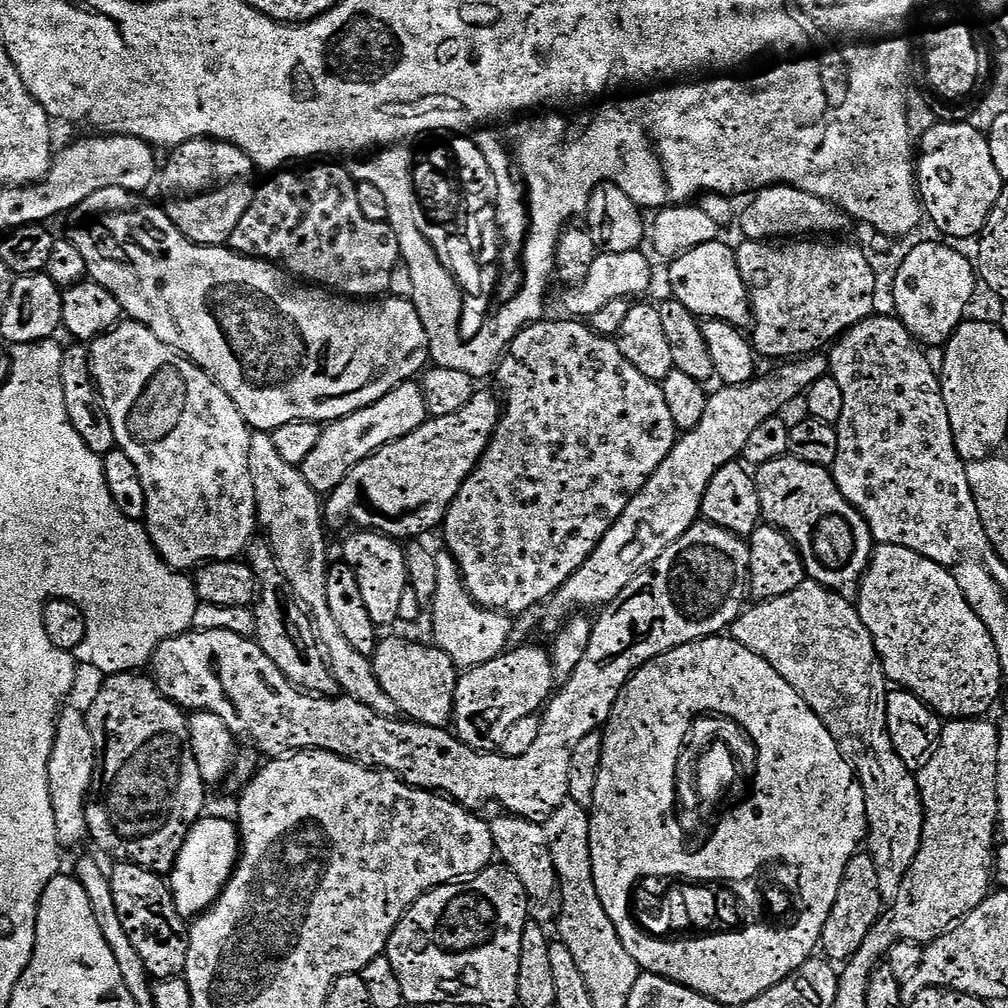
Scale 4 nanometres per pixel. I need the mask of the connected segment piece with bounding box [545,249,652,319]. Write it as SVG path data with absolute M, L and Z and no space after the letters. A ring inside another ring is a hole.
M636 249L626 254L599 255L588 267L585 277L578 283L567 285L564 291L554 289L549 291L545 301L545 317L547 319L587 318L610 301L620 302L623 301L622 298L630 296L641 297L638 295L644 293L652 282L651 259L642 253L643 251ZM606 266L608 266L608 274L606 274Z

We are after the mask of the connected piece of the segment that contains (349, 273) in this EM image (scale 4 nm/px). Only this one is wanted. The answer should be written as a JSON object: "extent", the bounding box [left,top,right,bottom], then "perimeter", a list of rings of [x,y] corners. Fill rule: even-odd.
{"extent":[227,162,401,298],"perimeter":[[[312,162],[307,166],[297,167],[293,172],[288,172],[290,170],[280,170],[272,176],[260,189],[256,192],[256,197],[252,200],[252,205],[245,207],[243,211],[239,213],[239,220],[236,225],[233,226],[230,233],[228,233],[227,247],[231,248],[232,251],[240,253],[242,256],[254,256],[258,260],[267,260],[277,266],[282,265],[285,272],[291,274],[293,277],[299,278],[301,281],[307,282],[312,286],[319,286],[328,289],[330,292],[335,292],[345,298],[380,298],[385,295],[384,292],[388,288],[388,283],[392,280],[392,271],[395,270],[396,266],[401,263],[400,252],[396,245],[396,238],[391,227],[387,228],[387,223],[380,223],[378,221],[370,221],[364,214],[362,210],[359,209],[359,204],[356,201],[356,187],[352,177],[349,175],[346,167],[341,166],[336,162]],[[302,178],[308,178],[310,180],[310,190],[304,188],[304,182]],[[306,200],[312,200],[308,204],[308,208],[312,206],[312,212],[304,212],[306,216],[302,216],[300,210],[296,210],[296,204],[304,204],[306,206]]]}

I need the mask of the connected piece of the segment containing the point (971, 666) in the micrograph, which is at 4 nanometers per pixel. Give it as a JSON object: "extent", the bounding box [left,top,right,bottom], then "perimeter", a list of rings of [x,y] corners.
{"extent":[856,544,1002,718],"perimeter":[[[876,544],[873,549],[872,561],[868,564],[868,573],[865,574],[864,581],[860,584],[860,601],[856,604],[856,612],[860,615],[861,625],[859,624],[859,627],[866,633],[867,639],[878,657],[878,668],[881,668],[896,683],[893,685],[899,686],[903,691],[913,692],[921,702],[928,705],[933,712],[941,717],[980,718],[988,714],[984,712],[990,711],[992,703],[999,698],[1000,684],[1002,684],[998,650],[995,649],[987,626],[980,621],[978,614],[974,612],[954,587],[949,569],[943,564],[936,564],[930,558],[922,558],[918,554],[914,554],[914,550],[906,550],[902,546]]]}

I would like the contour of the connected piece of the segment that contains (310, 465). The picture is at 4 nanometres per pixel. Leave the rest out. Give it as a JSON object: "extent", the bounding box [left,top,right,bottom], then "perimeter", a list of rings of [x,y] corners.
{"extent":[300,382,420,493],"perimeter":[[[406,382],[394,389],[387,389],[383,398],[378,399],[368,407],[360,411],[352,412],[340,420],[327,423],[322,429],[318,442],[315,444],[312,452],[306,456],[300,465],[300,471],[306,482],[317,493],[325,493],[335,488],[336,483],[343,479],[343,475],[349,471],[358,461],[364,460],[372,455],[379,448],[383,448],[392,440],[410,433],[416,428],[418,417],[416,417],[416,408],[418,412],[418,403],[420,400],[419,385],[417,383]]]}

